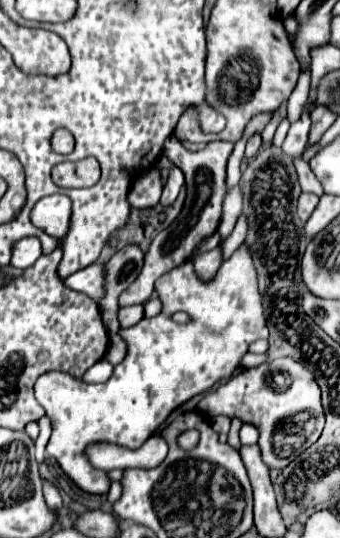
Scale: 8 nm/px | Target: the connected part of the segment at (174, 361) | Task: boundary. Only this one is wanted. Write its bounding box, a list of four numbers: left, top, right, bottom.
[34,244,268,494]

